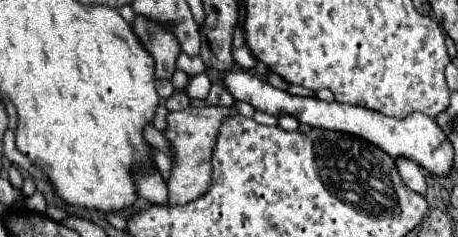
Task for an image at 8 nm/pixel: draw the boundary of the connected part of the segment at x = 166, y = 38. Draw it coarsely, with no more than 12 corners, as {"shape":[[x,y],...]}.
{"shape":[[143,16],[133,30],[153,54],[157,78],[171,78],[181,52],[165,26]]}

